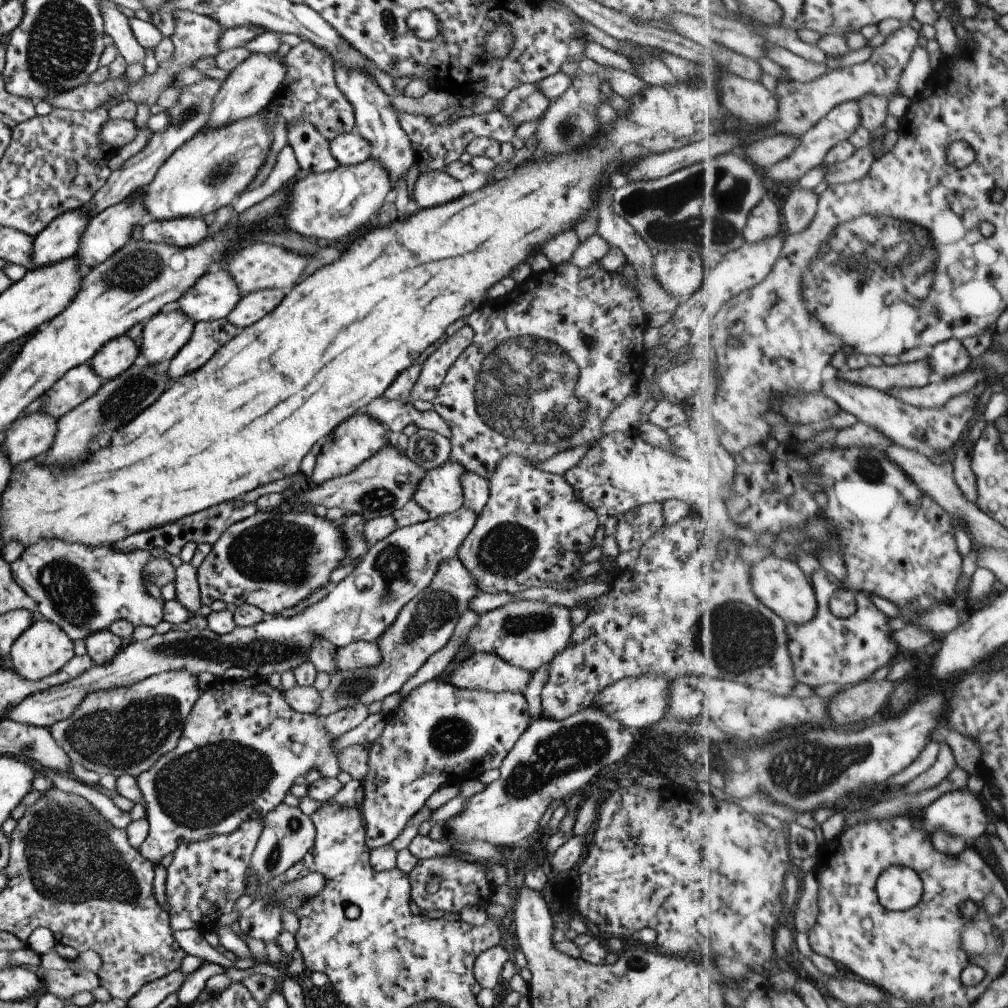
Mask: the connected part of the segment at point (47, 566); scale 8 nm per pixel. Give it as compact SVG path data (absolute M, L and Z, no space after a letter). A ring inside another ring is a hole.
M54 538L54 540L40 540L28 546L20 558L14 560L10 566L14 582L38 602L42 616L58 624L74 641L86 640L90 634L100 630L109 630L110 624L116 620L128 620L134 627L155 627L163 620L163 601L153 598L142 584L142 570L152 557L150 551L116 552L108 544L84 546L84 544L66 544Z

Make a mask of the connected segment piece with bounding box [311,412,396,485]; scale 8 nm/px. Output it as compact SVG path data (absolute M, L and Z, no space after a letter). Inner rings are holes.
M360 412L358 416L352 416L350 420L346 420L344 424L340 424L328 438L326 444L322 446L322 452L316 456L316 466L312 472L312 482L314 484L322 484L326 480L332 480L338 476L344 476L358 468L368 458L372 458L374 454L378 454L386 444L390 444L396 435L391 434L386 426L382 426L380 422L374 420L372 416Z

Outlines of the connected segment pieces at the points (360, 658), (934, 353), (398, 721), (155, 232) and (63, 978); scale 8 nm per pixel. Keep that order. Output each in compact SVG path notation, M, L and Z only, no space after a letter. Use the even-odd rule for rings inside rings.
M354 641L338 648L334 660L341 671L354 671L366 666L378 667L382 662L382 654L380 648L376 646L376 641Z
M962 339L943 342L930 350L930 364L934 364L935 380L951 379L970 369L974 360Z
M439 678L427 681L424 684L410 691L410 693L404 698L403 703L399 704L397 709L389 712L385 716L384 728L382 728L382 734L372 742L368 749L368 768L366 776L361 779L362 788L364 790L364 800L358 807L365 823L365 837L368 848L374 850L374 848L380 848L380 846L386 846L390 844L394 838L396 838L405 828L408 821L426 804L426 800L430 798L431 794L434 794L440 786L446 784L446 782L457 783L458 785L463 781L479 779L480 775L485 770L497 769L502 766L502 761L506 758L506 755L512 748L524 731L530 726L530 712L528 711L528 705L526 704L526 698L523 694L513 692L495 693L492 691L482 690L466 690L456 688L447 682L442 682ZM402 751L407 752L407 756L401 755Z
M182 217L172 220L147 220L142 228L143 238L150 242L166 242L178 248L196 246L208 236L203 218Z
M72 968L61 971L46 970L41 981L46 984L47 992L64 1002L72 1000L72 996L78 992L92 992L101 986L97 973L90 970L74 972Z

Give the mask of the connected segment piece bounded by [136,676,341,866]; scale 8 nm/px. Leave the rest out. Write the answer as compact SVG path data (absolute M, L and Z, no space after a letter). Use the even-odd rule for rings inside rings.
M224 676L216 677L215 681L200 693L194 708L190 711L188 718L184 721L184 728L180 735L178 744L174 750L164 754L150 770L142 772L136 777L138 788L142 793L143 804L146 809L146 818L149 824L148 836L141 844L139 850L142 856L145 856L154 866L162 864L164 856L172 854L180 844L192 844L192 842L204 842L211 836L227 835L240 828L241 824L248 820L262 820L269 812L272 812L276 806L283 802L286 794L288 794L294 784L294 780L298 776L304 776L310 770L320 770L322 777L338 776L341 768L338 766L338 751L334 750L334 739L328 736L328 732L324 730L323 719L310 713L299 713L288 706L288 702L284 700L284 694L281 689L274 688L267 679L260 676L249 676L246 680L234 682L234 680L226 679Z

